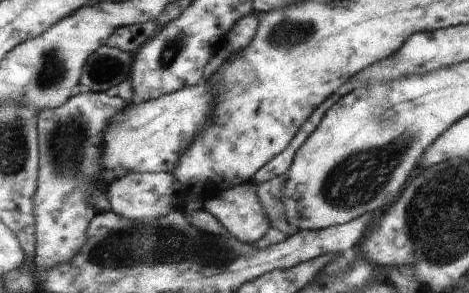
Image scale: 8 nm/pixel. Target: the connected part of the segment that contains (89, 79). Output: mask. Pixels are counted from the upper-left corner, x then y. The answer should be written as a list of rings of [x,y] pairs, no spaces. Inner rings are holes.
[[[104,44],[88,56],[83,81],[90,92],[105,92],[130,77],[132,55]]]

